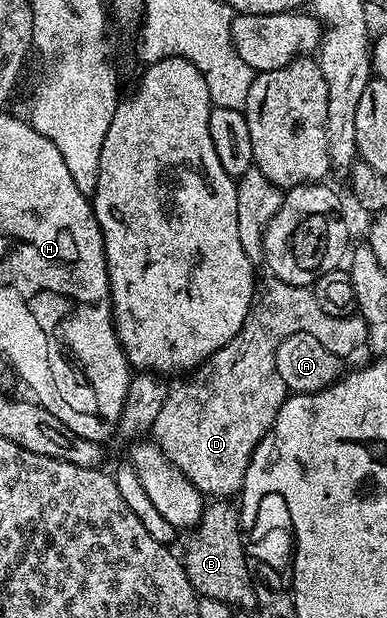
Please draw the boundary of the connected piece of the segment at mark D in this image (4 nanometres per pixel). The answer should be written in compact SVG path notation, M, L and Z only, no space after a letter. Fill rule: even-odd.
M274 277L266 278L258 280L255 295L251 298L251 308L237 337L233 337L233 341L217 349L217 353L194 368L187 377L191 379L185 380L180 387L172 386L168 390L165 405L149 428L150 438L159 446L161 453L165 453L167 460L181 469L185 477L189 477L189 481L204 497L235 497L242 492L245 469L249 469L249 461L257 445L273 425L289 394L275 364L277 345L281 345L285 337L293 337L293 333L309 333L317 337L317 341L321 341L329 353L340 357L348 357L367 343L367 322L362 315L356 313L345 317L329 317L329 313L324 313L317 306L314 290L289 285Z

